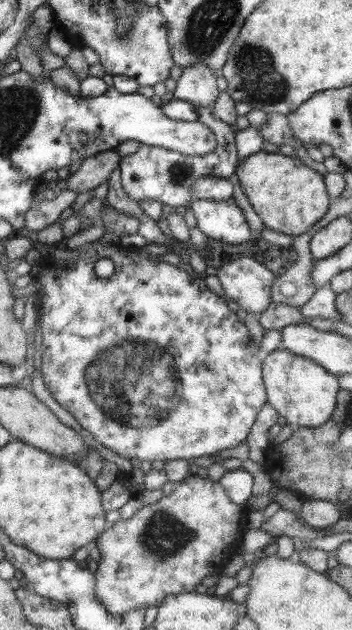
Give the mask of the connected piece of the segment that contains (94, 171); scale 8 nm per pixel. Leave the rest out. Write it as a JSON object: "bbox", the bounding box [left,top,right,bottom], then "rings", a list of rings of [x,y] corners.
{"bbox":[65,149,120,193],"rings":[[[116,149],[96,153],[81,161],[81,166],[66,179],[65,189],[80,193],[94,190],[108,180],[108,175],[119,167],[120,158]]]}

